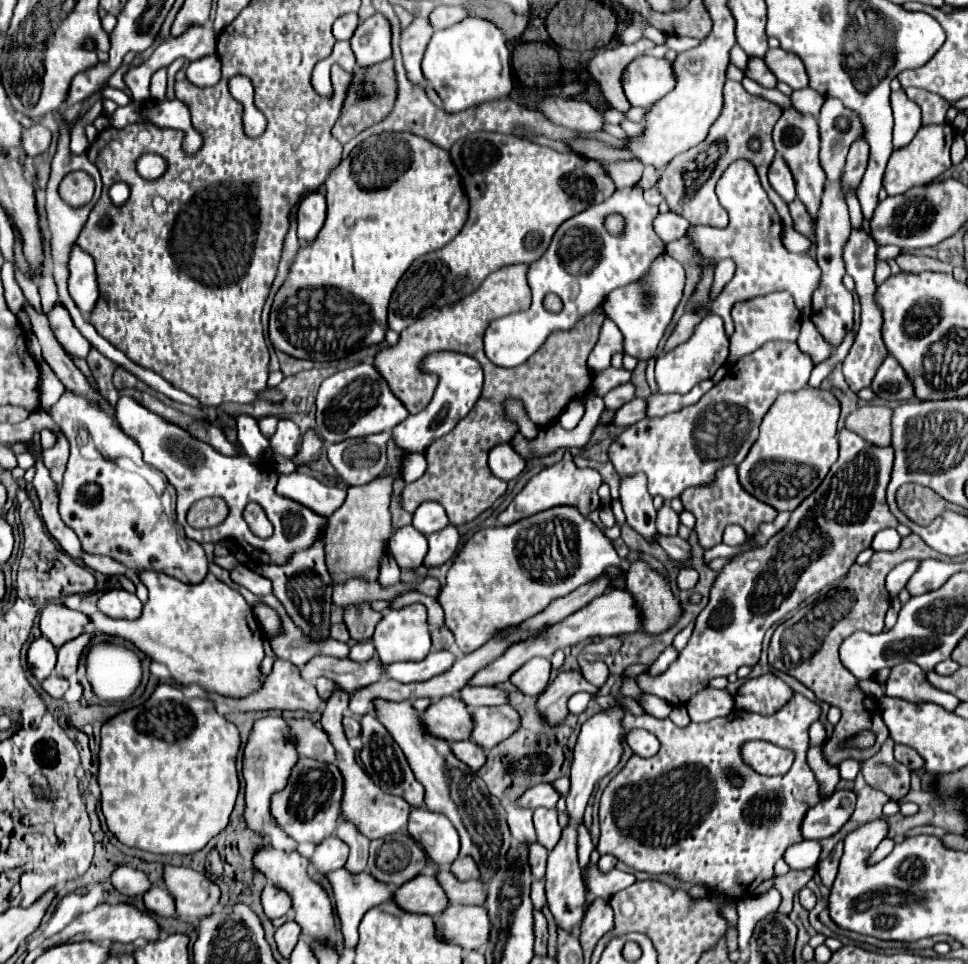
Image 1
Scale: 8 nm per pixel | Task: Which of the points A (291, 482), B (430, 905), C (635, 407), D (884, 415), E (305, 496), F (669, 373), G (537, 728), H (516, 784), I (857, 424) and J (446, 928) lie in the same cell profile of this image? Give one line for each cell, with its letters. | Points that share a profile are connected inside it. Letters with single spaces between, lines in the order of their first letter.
A E
B
C
D I
F
G H
J

